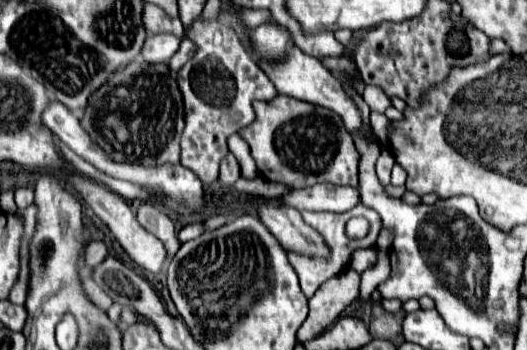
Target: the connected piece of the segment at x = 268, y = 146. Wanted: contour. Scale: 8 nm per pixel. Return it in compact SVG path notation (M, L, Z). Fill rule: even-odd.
M277 95L269 103L257 101L253 103L253 109L255 121L249 127L243 127L239 135L249 143L257 169L267 181L283 183L293 189L315 183L357 187L359 153L339 115L287 95Z

